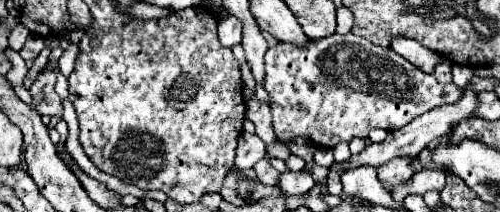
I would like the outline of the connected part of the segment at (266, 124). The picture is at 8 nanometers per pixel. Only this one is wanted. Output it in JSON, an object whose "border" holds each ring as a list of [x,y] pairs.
{"border":[[[247,101],[247,119],[255,123],[257,135],[267,143],[273,145],[277,143],[277,137],[273,135],[273,119],[271,119],[271,109],[269,105],[261,101]]]}

